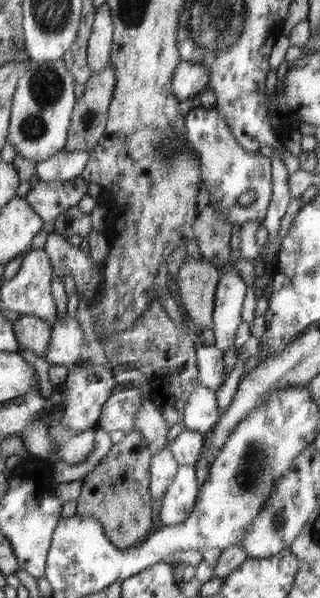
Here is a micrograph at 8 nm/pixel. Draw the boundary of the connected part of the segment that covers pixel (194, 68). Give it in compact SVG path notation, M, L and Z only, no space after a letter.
M182 60L174 74L173 90L183 101L200 95L209 86L210 75L202 64Z

